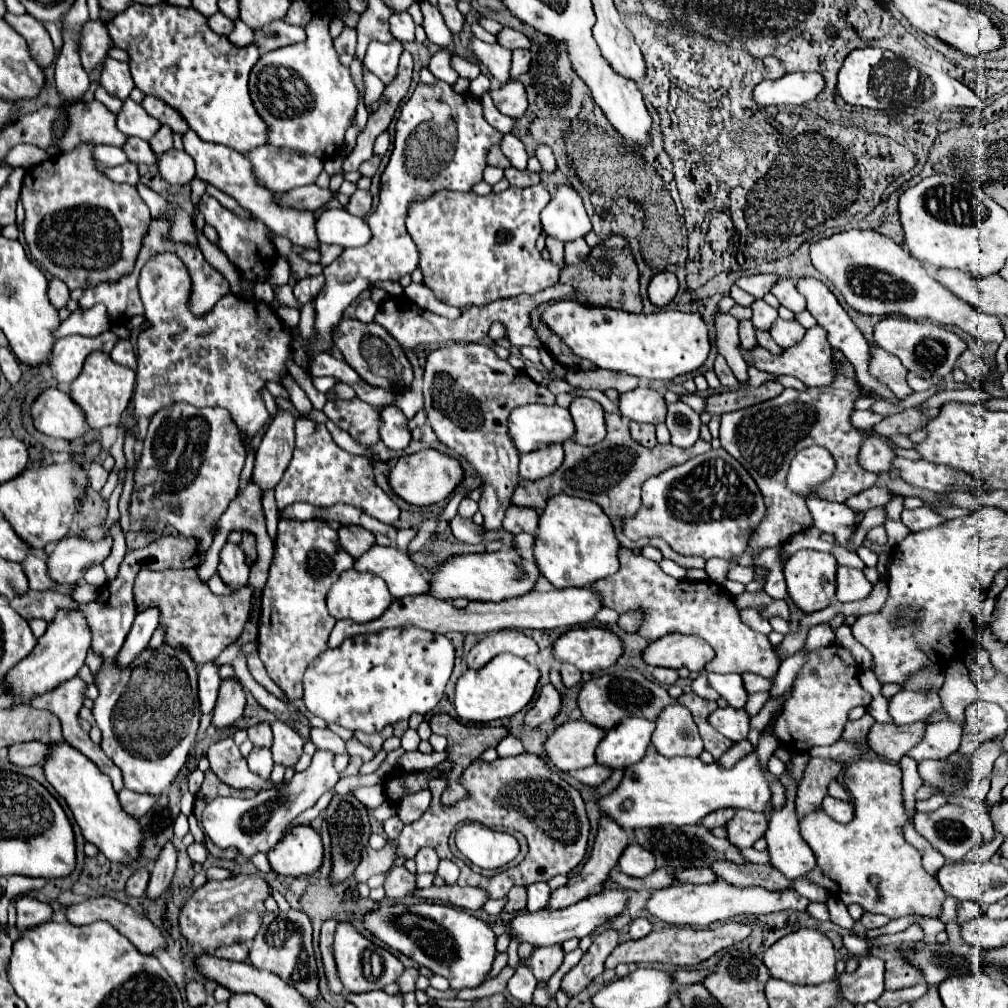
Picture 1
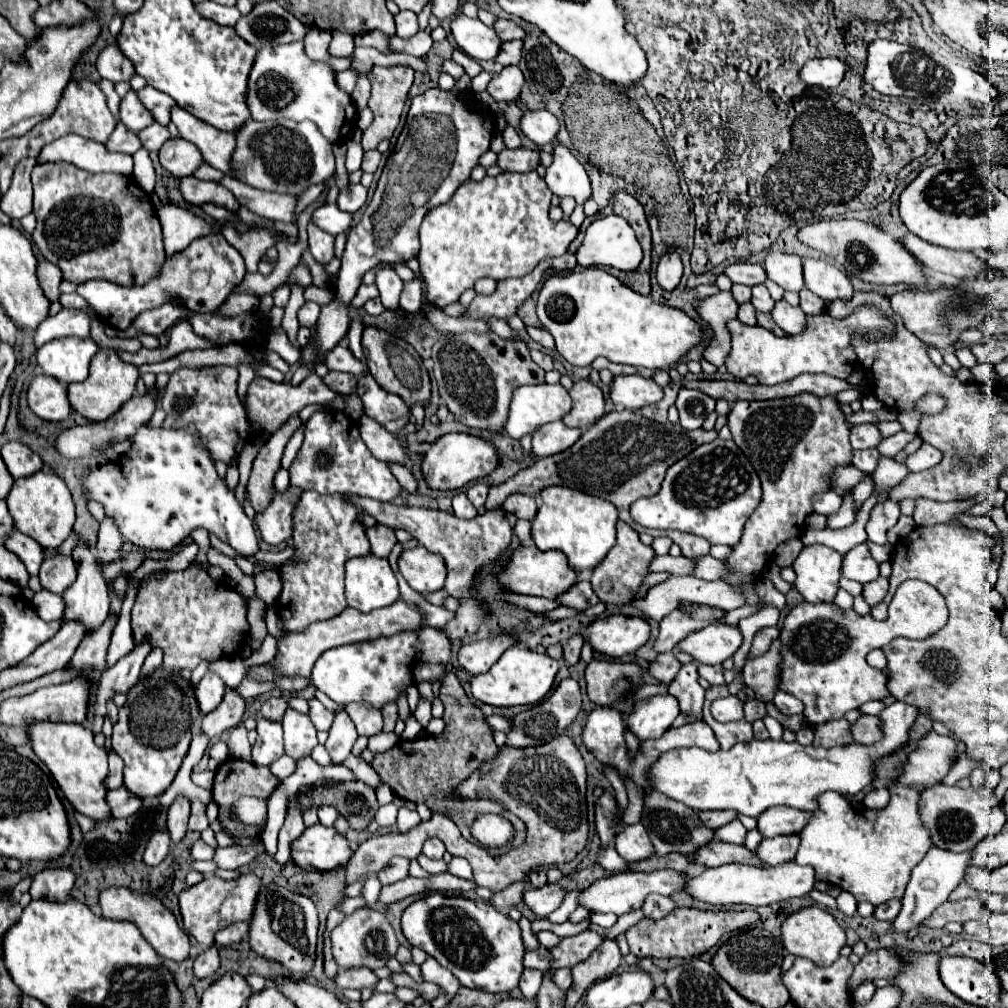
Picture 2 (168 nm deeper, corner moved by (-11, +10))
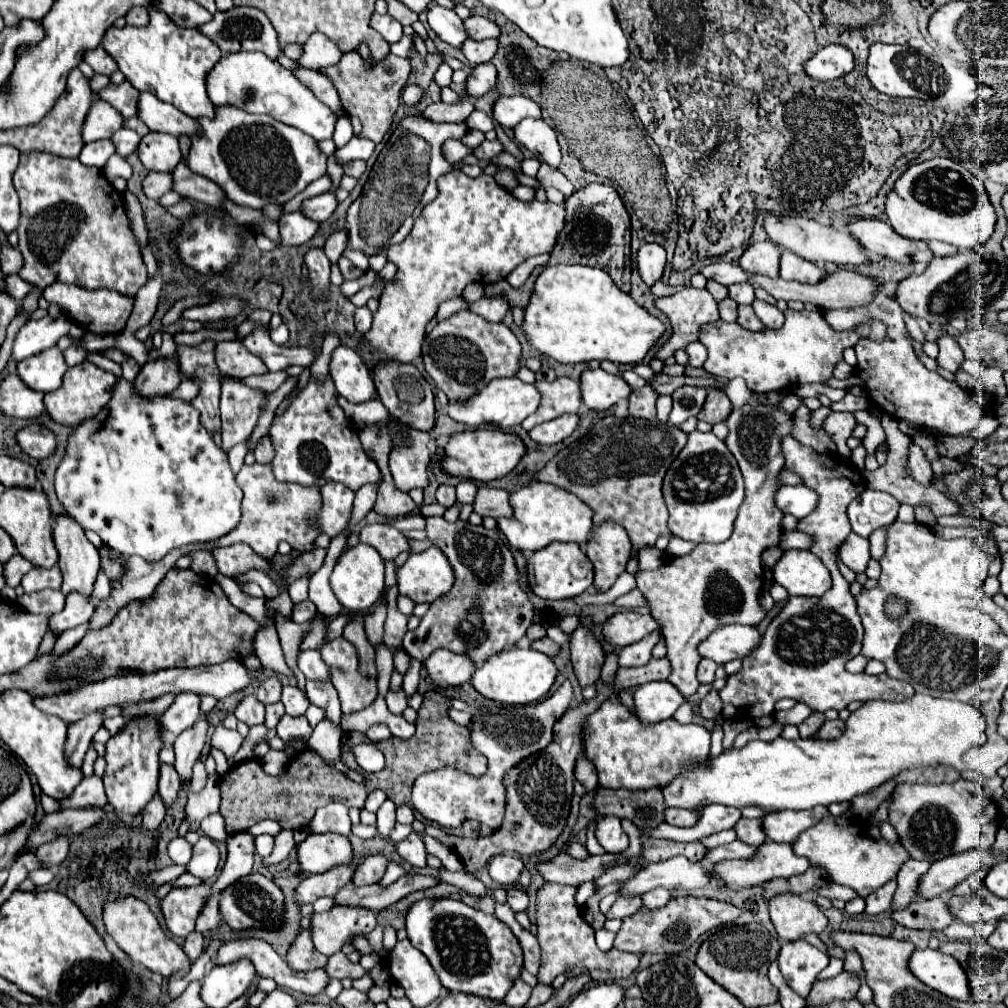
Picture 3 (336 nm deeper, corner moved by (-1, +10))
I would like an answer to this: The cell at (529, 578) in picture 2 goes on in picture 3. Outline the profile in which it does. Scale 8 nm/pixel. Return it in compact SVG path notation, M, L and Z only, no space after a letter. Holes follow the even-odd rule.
M553 542L549 544L547 548L543 550L537 550L531 558L529 558L529 576L531 576L531 588L537 596L541 598L549 598L549 600L561 600L561 598L573 598L581 592L585 592L591 584L593 584L593 566L589 562L589 558L585 556L585 552L581 550L579 544L563 544L563 542ZM573 562L581 562L581 564L587 564L587 576L585 578L575 578L571 572L569 572L569 566ZM535 576L535 580L533 580Z

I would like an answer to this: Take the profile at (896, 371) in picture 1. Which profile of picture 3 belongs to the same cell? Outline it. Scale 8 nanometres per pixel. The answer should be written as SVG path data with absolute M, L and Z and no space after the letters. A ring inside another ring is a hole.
M881 294L873 298L871 304L857 308L857 310L827 310L825 320L831 324L833 330L844 331L849 328L857 328L857 324L865 320L881 320L887 326L887 334L883 340L859 340L855 346L857 352L857 376L865 382L865 390L869 390L871 404L875 402L881 410L891 414L893 418L905 418L919 428L927 428L933 432L947 432L951 436L957 434L969 434L977 424L977 410L989 410L985 408L977 398L971 398L969 392L961 390L955 382L945 380L933 370L927 370L919 358L915 356L915 350L911 342L907 340L907 328L903 322L903 310L901 306Z

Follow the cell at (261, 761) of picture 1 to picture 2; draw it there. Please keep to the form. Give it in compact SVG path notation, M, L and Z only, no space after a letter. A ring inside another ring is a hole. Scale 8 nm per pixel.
M265 718L257 720L257 742L253 744L253 760L259 766L269 766L283 756L283 730L279 722L269 722Z

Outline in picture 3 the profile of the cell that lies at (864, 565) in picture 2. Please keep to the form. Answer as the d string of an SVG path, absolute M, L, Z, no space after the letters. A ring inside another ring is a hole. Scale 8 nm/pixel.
M851 532L847 540L839 548L839 558L843 564L847 564L853 572L865 572L867 562L869 562L869 540L857 536Z

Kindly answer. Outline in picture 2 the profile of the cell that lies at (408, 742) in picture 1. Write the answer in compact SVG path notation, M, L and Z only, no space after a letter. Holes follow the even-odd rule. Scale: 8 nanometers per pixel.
M419 700L419 706L417 706L417 710L413 712L413 716L415 716L415 720L425 728L425 726L429 724L429 720L433 718L433 716L431 716L431 702Z

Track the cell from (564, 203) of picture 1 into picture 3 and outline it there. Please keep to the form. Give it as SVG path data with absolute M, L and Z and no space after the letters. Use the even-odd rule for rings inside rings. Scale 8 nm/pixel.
M543 118L521 120L521 124L513 128L513 136L523 148L537 154L543 162L551 164L553 168L559 166L561 150L557 144L557 134Z

